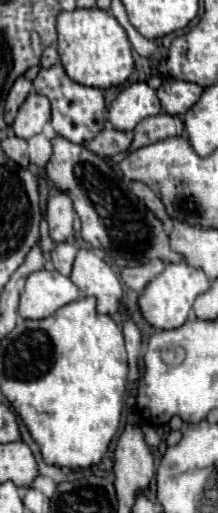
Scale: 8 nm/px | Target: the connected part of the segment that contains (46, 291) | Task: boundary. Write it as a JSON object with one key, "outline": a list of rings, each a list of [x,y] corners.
{"outline":[[[36,271],[26,279],[24,293],[20,295],[18,313],[24,319],[44,319],[56,309],[76,301],[80,289],[68,277],[56,271]]]}

